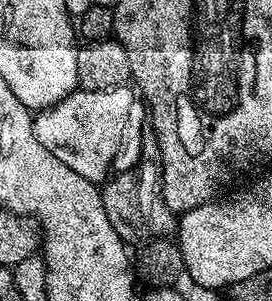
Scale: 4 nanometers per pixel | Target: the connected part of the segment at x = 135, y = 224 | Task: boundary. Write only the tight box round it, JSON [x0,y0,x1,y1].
[101,127,178,243]

